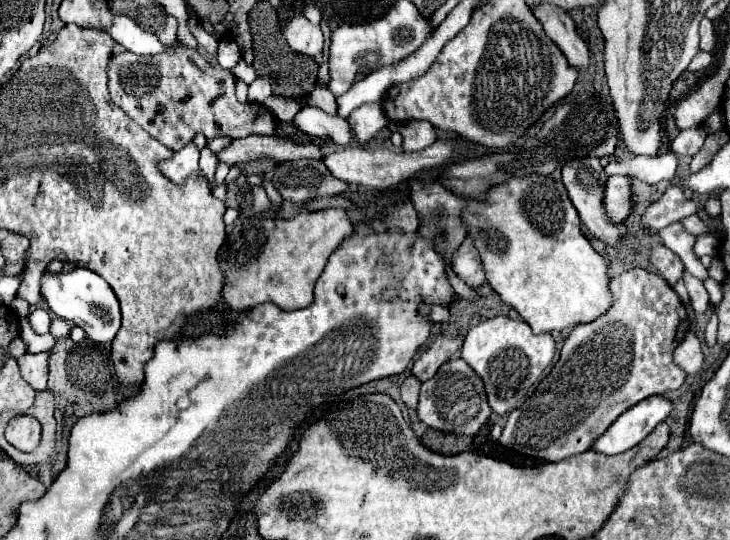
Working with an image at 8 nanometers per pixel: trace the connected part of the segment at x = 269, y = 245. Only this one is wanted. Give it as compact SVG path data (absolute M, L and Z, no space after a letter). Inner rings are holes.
M327 208L319 212L301 212L293 218L255 218L233 228L219 252L219 264L225 276L223 296L235 310L247 310L263 302L273 302L283 310L307 308L313 300L313 288L329 256L339 242L353 230L345 210Z

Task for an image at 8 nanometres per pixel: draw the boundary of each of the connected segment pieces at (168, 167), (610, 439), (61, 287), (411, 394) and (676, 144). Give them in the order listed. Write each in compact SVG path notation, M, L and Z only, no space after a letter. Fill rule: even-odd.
M191 142L191 144L187 144L187 148L181 148L181 152L175 152L175 156L171 160L163 160L163 164L159 164L159 168L163 168L163 174L169 180L183 182L189 174L201 172L199 170L199 150Z
M649 396L647 400L635 404L619 416L611 428L593 444L593 450L603 454L621 454L633 446L637 446L643 438L647 438L657 424L665 422L673 412L673 402L665 396Z
M75 268L67 274L43 274L41 292L47 298L49 308L55 312L55 316L71 320L85 330L89 326L97 326L97 340L113 340L113 336L117 334L121 322L119 302L113 296L111 286L99 274L87 268Z
M409 376L403 386L401 386L401 398L409 408L417 408L417 398L419 398L419 386L421 382L415 380L413 376Z
M703 126L699 128L687 128L687 130L681 130L679 136L671 142L671 150L677 154L677 156L695 156L701 148L703 148L703 142L707 138L707 132Z

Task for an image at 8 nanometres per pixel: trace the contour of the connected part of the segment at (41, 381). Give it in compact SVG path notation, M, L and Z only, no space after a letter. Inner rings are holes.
M49 352L25 354L25 356L19 356L17 358L21 376L35 390L47 390L47 358L49 358Z

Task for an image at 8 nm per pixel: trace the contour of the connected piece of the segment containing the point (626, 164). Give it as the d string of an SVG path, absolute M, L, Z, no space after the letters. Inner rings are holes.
M665 152L659 156L635 156L631 160L613 160L605 170L607 174L627 174L631 178L643 180L647 184L657 184L661 180L673 180L677 168L677 156Z

